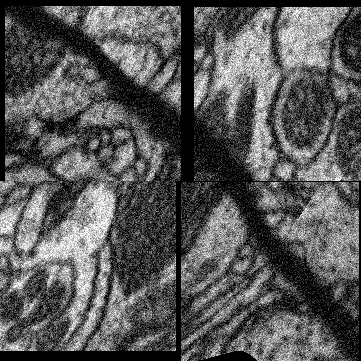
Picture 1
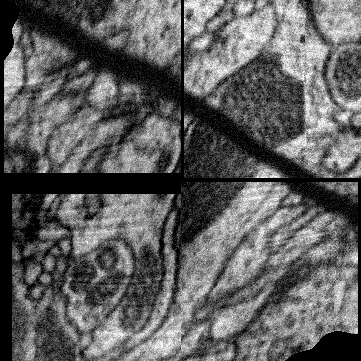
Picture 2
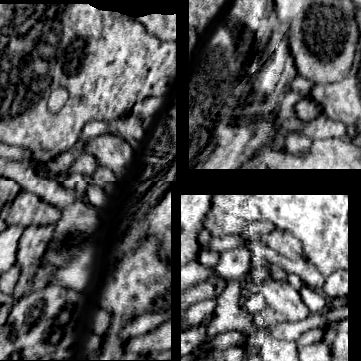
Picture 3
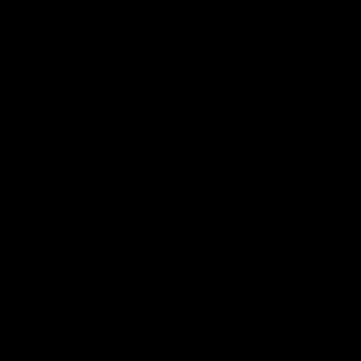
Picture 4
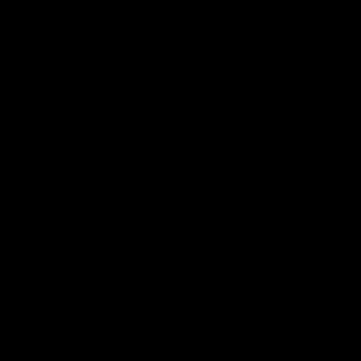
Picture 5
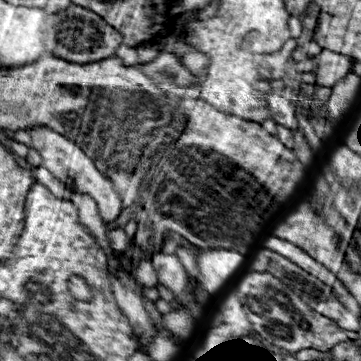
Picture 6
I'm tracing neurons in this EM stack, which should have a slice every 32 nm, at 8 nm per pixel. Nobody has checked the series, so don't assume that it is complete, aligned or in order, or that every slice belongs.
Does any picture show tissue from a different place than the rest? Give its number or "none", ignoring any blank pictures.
none

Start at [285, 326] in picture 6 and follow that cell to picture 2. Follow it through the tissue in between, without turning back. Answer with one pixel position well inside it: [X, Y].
[93, 283]

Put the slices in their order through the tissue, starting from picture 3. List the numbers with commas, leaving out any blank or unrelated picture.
3, 1, 6, 2

